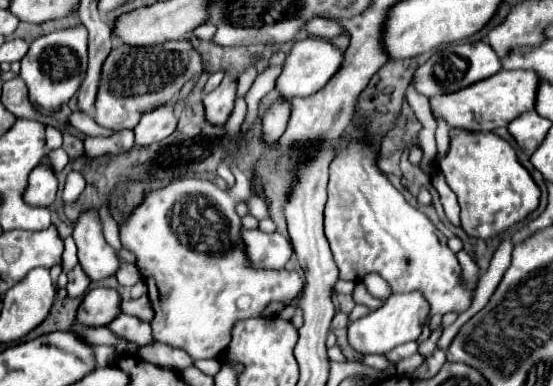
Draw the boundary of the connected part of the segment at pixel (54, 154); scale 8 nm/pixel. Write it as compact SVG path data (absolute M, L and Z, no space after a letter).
M56 148L56 150L52 150L52 152L48 152L48 158L50 158L50 162L52 162L52 166L54 166L54 170L58 172L58 170L62 170L66 164L68 164L68 154L62 150L62 148Z

